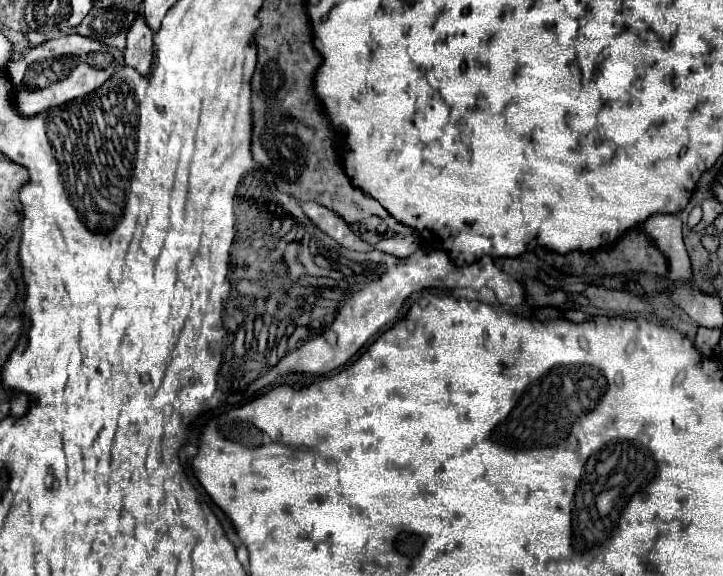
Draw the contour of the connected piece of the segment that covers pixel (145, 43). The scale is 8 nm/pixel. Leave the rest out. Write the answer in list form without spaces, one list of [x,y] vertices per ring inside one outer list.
[[[137,15],[129,33],[127,33],[127,47],[123,51],[125,65],[135,67],[139,73],[149,73],[153,63],[153,31],[145,25],[143,15]]]

